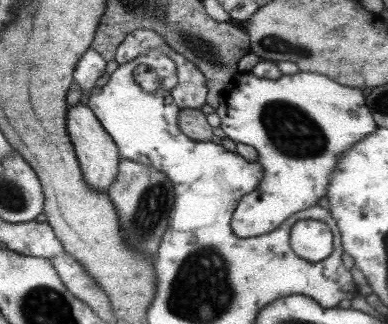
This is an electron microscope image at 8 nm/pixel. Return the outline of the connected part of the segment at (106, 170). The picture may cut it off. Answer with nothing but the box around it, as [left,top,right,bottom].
[66,102,121,192]

